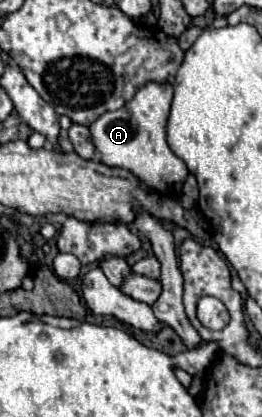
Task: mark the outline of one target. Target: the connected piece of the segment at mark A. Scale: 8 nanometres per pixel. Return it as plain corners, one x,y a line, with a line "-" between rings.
147,83
135,93
129,103
125,103
117,111
101,115
89,127
93,145
107,167
133,171
133,175
137,175
137,179
141,179
145,187
163,195
179,193
189,175
183,159
173,155
167,143
167,117
171,109
171,99
173,87
169,83

